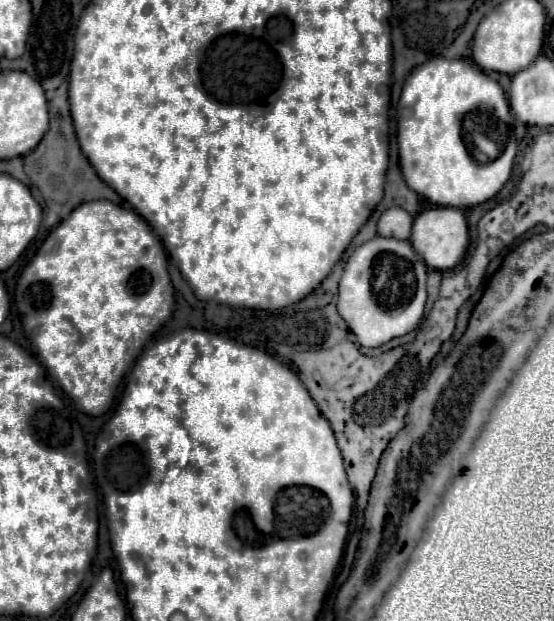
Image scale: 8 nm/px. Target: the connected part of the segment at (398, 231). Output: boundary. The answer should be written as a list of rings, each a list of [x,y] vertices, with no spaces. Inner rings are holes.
[[[391,207],[387,209],[377,223],[377,233],[381,237],[397,237],[397,239],[409,239],[411,233],[411,223],[413,215],[409,215],[401,207]]]

